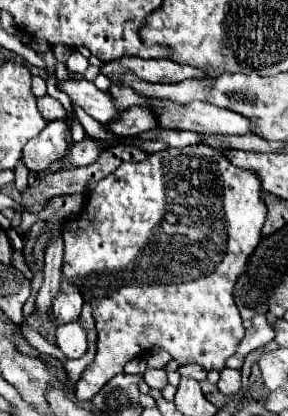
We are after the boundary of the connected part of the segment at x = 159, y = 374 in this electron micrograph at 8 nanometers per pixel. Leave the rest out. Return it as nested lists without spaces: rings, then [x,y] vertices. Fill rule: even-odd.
[[[147,369],[143,373],[145,377],[145,383],[151,387],[151,389],[163,389],[167,385],[167,373],[163,369]]]

